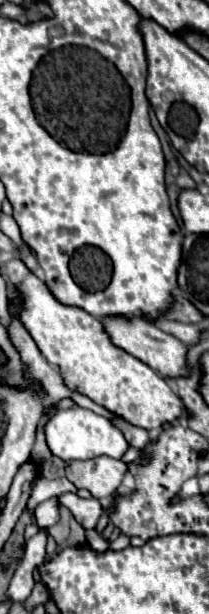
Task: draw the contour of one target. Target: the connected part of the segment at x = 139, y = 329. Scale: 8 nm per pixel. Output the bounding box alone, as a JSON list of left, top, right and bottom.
[101,318,189,378]

